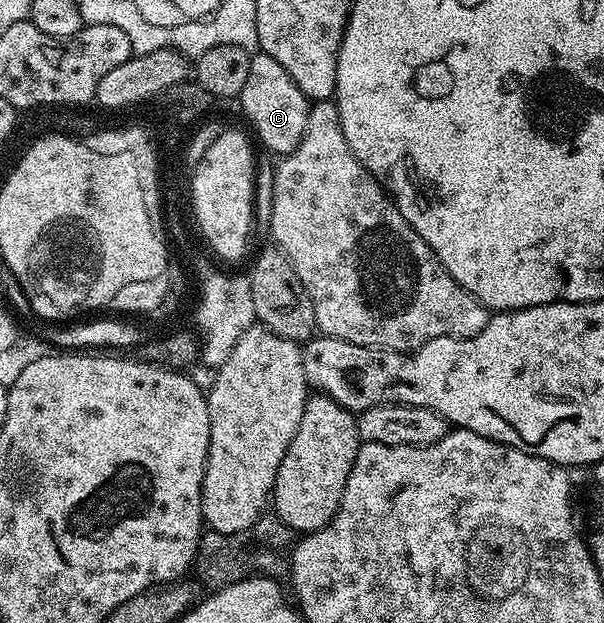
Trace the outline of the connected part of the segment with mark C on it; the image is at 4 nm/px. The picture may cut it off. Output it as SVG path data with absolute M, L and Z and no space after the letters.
M258 51L251 56L248 79L244 83L240 98L242 113L250 120L250 125L254 128L255 134L253 133L253 136L255 138L258 136L272 152L278 153L277 155L288 154L298 146L304 135L304 127L308 127L308 111L312 102L304 95L304 91L300 91L300 87L296 87L292 75L288 75L288 71L284 71L284 67L280 67L280 63L276 63L276 59L272 59L272 55Z

